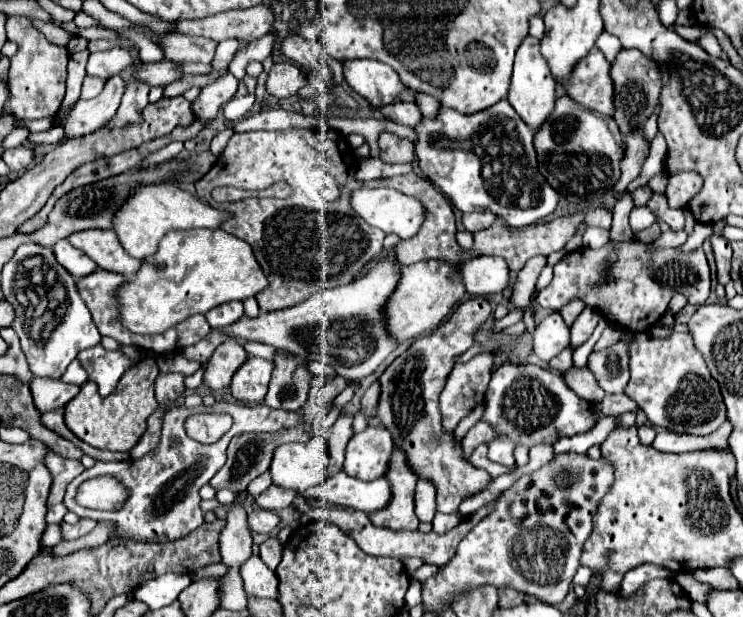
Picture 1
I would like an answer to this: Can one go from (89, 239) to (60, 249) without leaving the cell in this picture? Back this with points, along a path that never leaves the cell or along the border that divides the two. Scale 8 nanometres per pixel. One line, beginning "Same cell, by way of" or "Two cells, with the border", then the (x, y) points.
Two cells, with the border (66, 239), (74, 248), (85, 252), (86, 256), (89, 256), (90, 260), (96, 263), (97, 269)

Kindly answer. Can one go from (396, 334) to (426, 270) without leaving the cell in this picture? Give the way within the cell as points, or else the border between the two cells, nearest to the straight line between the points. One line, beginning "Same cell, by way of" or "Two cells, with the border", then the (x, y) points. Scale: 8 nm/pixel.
Same cell, by way of (408, 330)

